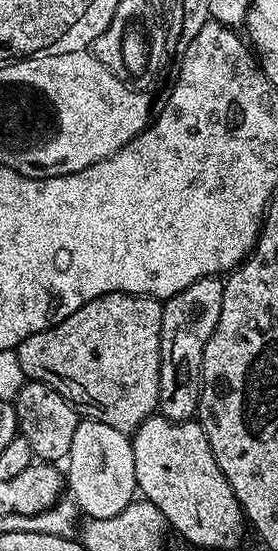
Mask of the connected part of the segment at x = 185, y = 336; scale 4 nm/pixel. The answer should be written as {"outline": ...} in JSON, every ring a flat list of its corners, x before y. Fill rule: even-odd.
{"outline":[[203,276,193,286,185,286,163,304,161,318,161,354,159,356,158,411,170,420,190,421,199,411,199,385,203,379,205,342,221,318,222,279]]}

